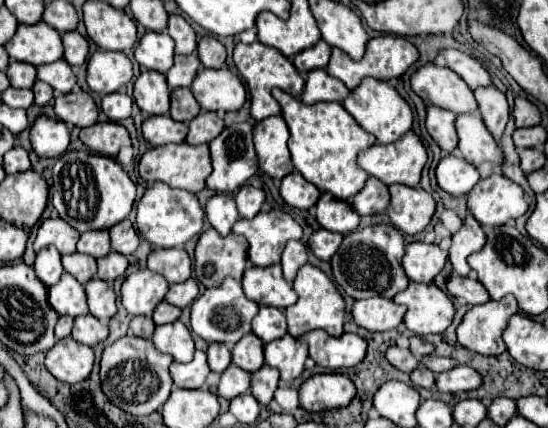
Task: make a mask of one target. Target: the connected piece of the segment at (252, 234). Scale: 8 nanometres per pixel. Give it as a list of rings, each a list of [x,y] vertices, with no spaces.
[[[282,210],[260,212],[254,218],[240,218],[232,232],[244,236],[250,244],[248,258],[254,266],[268,266],[280,262],[280,252],[288,240],[300,240],[300,224]]]

